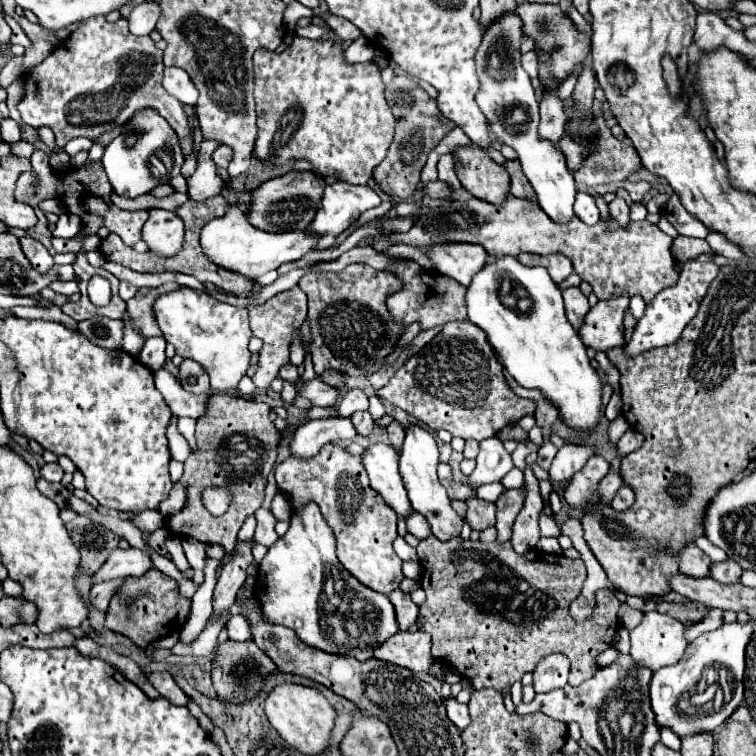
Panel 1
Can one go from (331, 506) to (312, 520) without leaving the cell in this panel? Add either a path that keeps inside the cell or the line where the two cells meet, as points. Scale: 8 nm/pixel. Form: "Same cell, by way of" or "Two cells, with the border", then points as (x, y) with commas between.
Two cells, with the border (302, 504), (305, 502), (318, 504), (328, 527), (334, 532), (335, 540), (337, 540), (337, 556), (343, 566)

